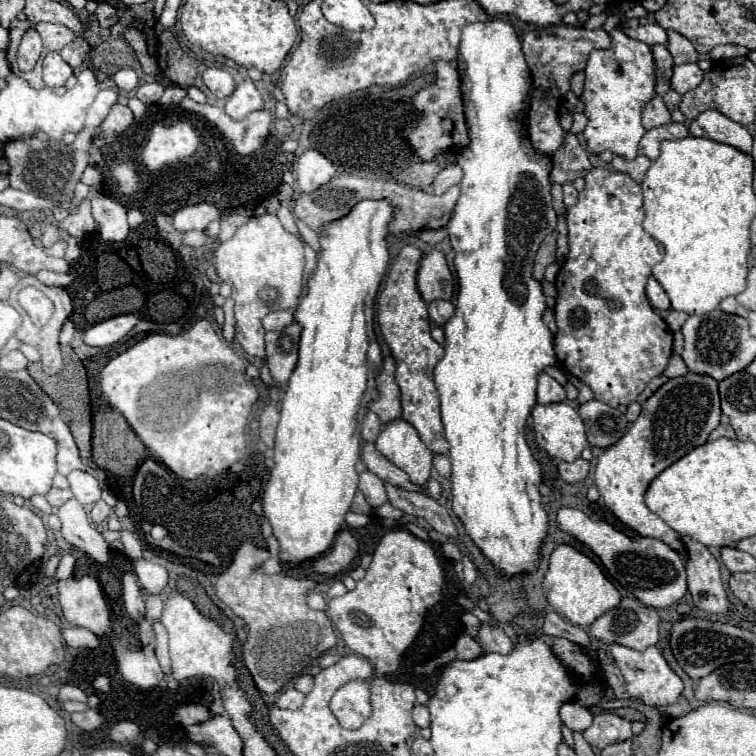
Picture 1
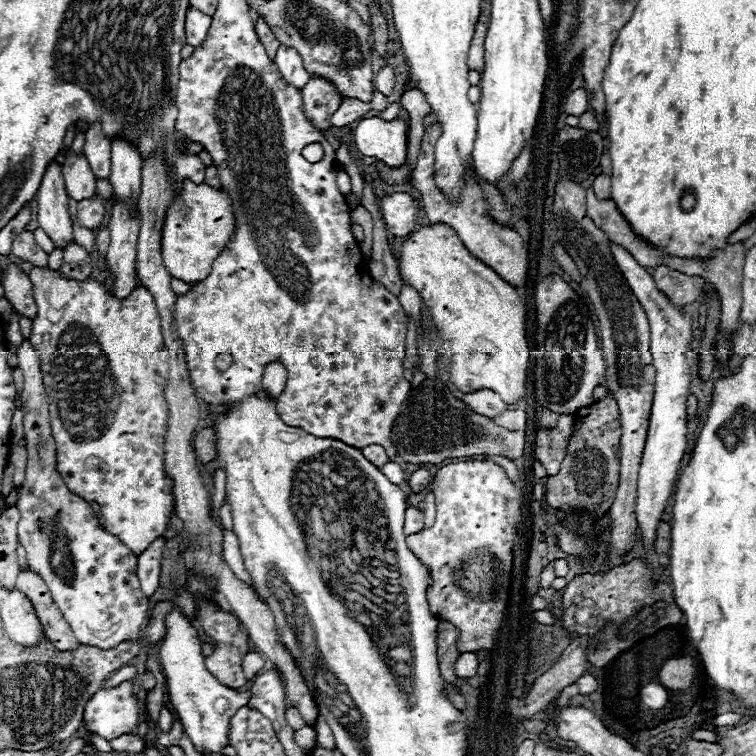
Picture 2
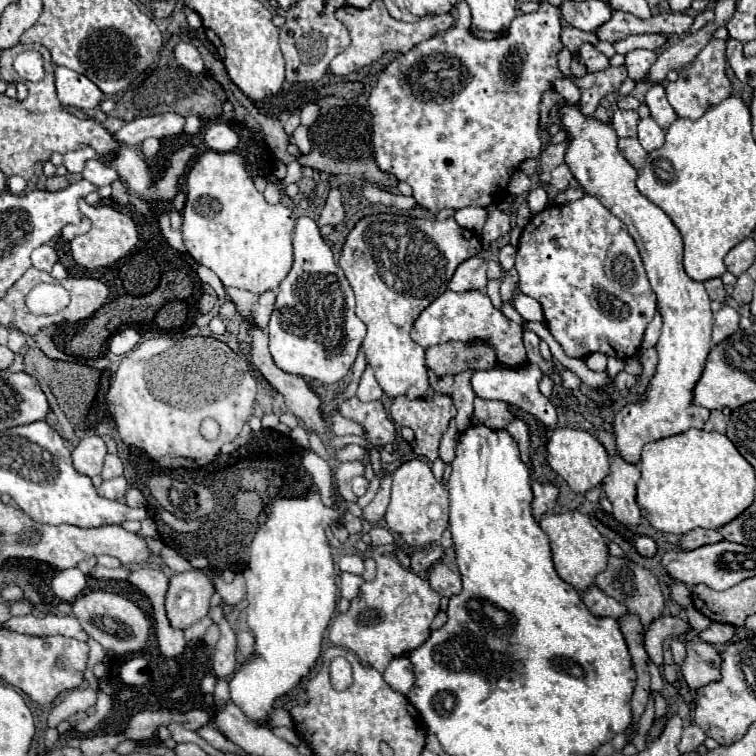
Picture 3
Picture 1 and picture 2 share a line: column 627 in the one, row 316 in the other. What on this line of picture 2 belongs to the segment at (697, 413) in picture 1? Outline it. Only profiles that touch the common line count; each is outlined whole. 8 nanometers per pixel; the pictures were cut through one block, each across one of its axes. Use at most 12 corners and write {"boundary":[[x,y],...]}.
{"boundary":[[446,224],[402,280],[452,340],[452,382],[526,394],[526,304]]}

